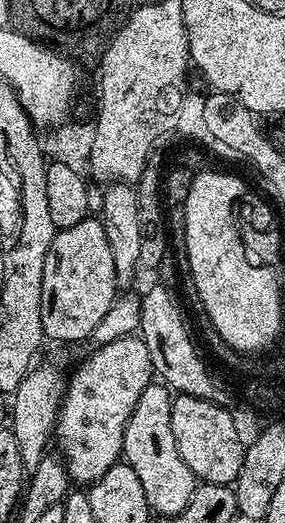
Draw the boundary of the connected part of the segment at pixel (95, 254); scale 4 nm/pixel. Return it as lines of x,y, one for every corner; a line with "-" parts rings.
87,218
70,228
62,228
58,231
57,237
51,242
51,250
47,250
47,262
43,262
43,290
41,291
41,331
46,337
53,340
86,340
92,337
95,326
103,322
103,314
111,310
113,301
119,295
119,285
117,282
117,271
115,270
115,258
111,258
111,242
107,240
105,227
101,225
100,219

